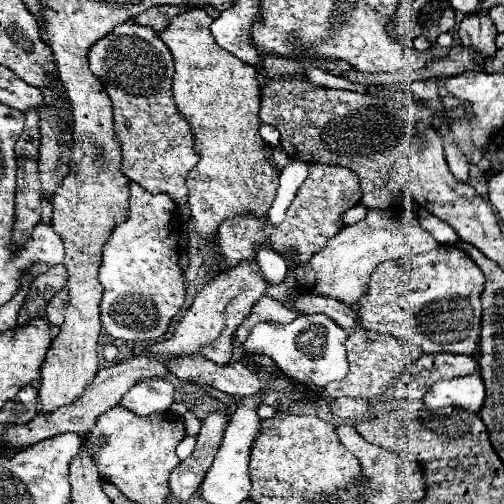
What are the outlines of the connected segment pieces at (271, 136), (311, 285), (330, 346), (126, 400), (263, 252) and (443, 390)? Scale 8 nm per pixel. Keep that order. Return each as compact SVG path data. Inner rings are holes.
M260 124L260 136L270 144L270 146L280 146L280 134L274 126L270 124Z
M402 206L390 208L368 208L366 216L342 228L336 236L332 236L312 260L300 268L296 268L296 278L300 286L308 288L306 292L316 296L328 296L344 302L346 306L356 306L356 302L366 294L368 280L376 264L384 260L398 260L410 254L420 254L434 250L438 242L420 226L414 210L406 210Z
M300 314L290 324L268 324L260 322L252 328L252 336L248 336L244 350L247 353L268 354L276 366L280 366L282 374L300 382L308 388L322 390L332 380L342 380L348 372L347 351L344 340L348 334L340 328L332 318L324 314Z
M146 378L128 390L120 404L138 416L150 416L170 408L174 402L174 389L164 378Z
M262 242L262 248L258 250L258 264L260 264L268 284L280 284L288 270L284 258L276 250L272 250L266 242Z
M478 374L436 382L428 390L428 394L424 394L424 404L428 404L430 408L454 404L466 408L472 414L480 414L482 402L484 402L484 382Z

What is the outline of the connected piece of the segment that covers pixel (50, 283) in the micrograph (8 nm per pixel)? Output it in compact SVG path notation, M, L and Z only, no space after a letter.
M62 264L50 268L48 272L40 274L38 278L34 278L32 284L30 284L28 296L26 296L26 300L24 300L24 304L22 304L20 312L18 312L18 324L24 326L32 318L42 316L48 300L58 290L62 290L62 286L66 286L66 268Z

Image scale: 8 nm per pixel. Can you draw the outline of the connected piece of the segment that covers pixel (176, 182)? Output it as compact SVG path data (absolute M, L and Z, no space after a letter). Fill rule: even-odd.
M124 22L122 26L116 26L110 36L104 36L90 48L88 60L90 70L100 78L114 106L114 130L116 138L120 138L124 176L128 176L132 182L140 184L152 194L168 194L178 206L186 204L186 176L196 166L198 154L194 150L192 128L188 126L186 118L176 110L172 94L174 62L168 46L156 36L152 28L134 22Z

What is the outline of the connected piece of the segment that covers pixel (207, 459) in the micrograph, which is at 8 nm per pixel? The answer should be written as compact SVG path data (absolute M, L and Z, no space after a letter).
M214 410L202 422L202 430L198 434L194 452L186 460L182 460L170 474L170 488L172 488L172 496L176 500L184 502L196 494L202 478L206 476L208 468L212 466L212 462L216 458L226 424L228 424L226 410Z

